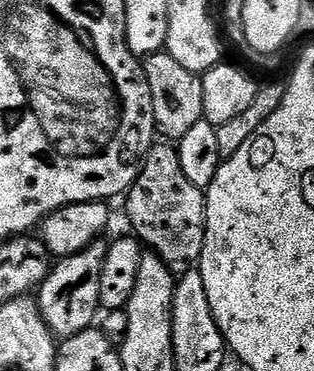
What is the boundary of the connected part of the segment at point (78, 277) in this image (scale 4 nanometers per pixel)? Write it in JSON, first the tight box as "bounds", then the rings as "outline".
{"bounds":[36,239,107,339],"outline":[[[99,239],[76,255],[61,258],[42,281],[36,300],[44,323],[48,323],[55,338],[65,339],[80,335],[95,324],[100,313],[100,271],[104,267],[106,247],[107,242]]]}

